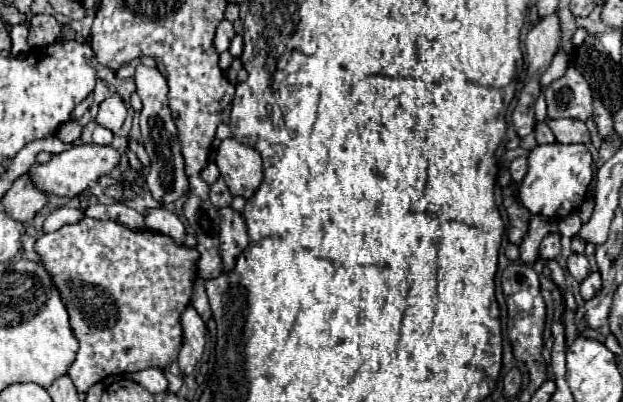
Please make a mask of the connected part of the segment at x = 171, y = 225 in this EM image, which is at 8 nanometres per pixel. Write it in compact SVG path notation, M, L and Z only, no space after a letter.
M159 206L159 208L147 208L147 212L145 212L145 226L161 230L163 234L169 234L177 242L185 240L185 226L177 218L177 214L169 212L163 206Z

